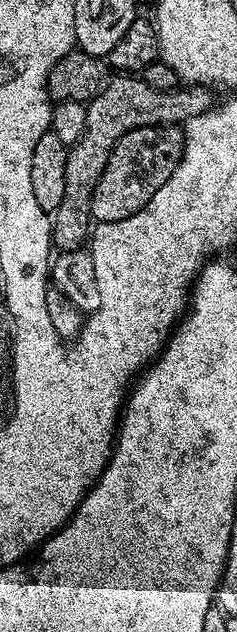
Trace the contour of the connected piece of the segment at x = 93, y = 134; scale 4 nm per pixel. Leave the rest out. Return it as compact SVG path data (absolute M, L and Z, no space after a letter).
M115 73L104 82L100 91L87 103L87 128L77 142L70 144L65 161L65 197L53 212L51 234L66 251L80 250L88 242L93 231L91 198L93 189L109 161L109 153L133 129L142 127L174 127L189 121L189 117L201 117L212 110L212 92L206 87L192 86L191 91L180 89L161 93L145 85L142 77L131 73Z

